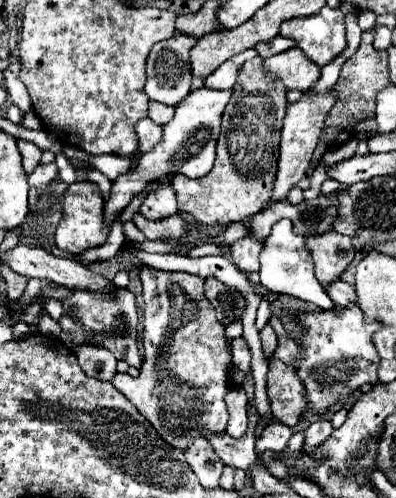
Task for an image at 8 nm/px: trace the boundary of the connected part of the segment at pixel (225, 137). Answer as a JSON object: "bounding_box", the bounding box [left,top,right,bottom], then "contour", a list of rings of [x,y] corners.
{"bounding_box":[171,59,287,225],"contour":[[[263,59],[247,61],[233,85],[231,103],[223,113],[223,125],[217,139],[217,159],[211,175],[203,179],[171,177],[177,193],[179,211],[189,213],[205,225],[229,225],[245,221],[259,213],[271,201],[271,183],[275,179],[275,163],[279,159],[279,135],[287,109],[287,89],[263,69]]]}

